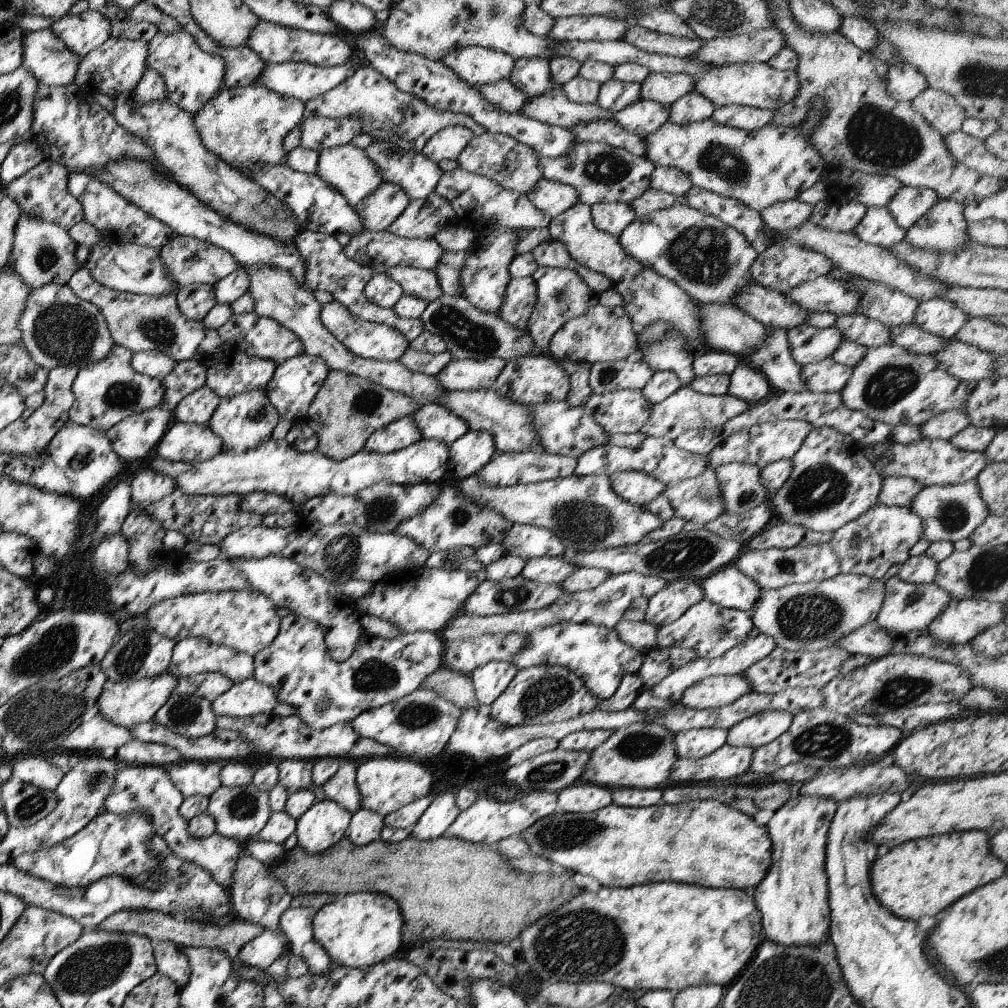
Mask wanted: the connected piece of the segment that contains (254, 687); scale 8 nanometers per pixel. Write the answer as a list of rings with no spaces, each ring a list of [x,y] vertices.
[[[251,677],[239,684],[232,684],[227,692],[213,700],[211,708],[215,716],[243,718],[266,716],[276,703],[273,688]]]

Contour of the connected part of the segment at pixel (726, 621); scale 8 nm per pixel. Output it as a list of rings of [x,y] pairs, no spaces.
[[[707,599],[689,606],[685,614],[681,614],[675,622],[659,627],[656,632],[655,644],[660,649],[679,647],[685,650],[693,650],[700,659],[713,659],[721,656],[733,646],[737,646],[747,637],[751,630],[752,622],[749,613],[737,609],[717,606]]]

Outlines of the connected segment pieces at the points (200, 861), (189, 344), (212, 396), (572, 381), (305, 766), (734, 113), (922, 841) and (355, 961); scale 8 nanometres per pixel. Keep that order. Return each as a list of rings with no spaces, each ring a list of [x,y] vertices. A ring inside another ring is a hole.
[[[120,764],[115,778],[113,778],[113,788],[109,790],[103,802],[103,811],[115,814],[129,814],[130,811],[137,810],[141,814],[147,814],[151,818],[151,828],[153,834],[163,838],[167,844],[167,850],[171,850],[179,860],[191,862],[199,866],[211,875],[213,882],[218,882],[226,891],[233,884],[233,870],[237,860],[243,855],[243,846],[234,840],[225,838],[213,832],[209,838],[193,838],[187,834],[187,822],[179,814],[179,805],[183,802],[179,790],[173,786],[168,772],[162,766],[133,766]]]
[[[83,266],[71,274],[66,285],[77,298],[99,308],[99,312],[105,318],[111,340],[129,352],[157,350],[173,358],[175,362],[195,360],[206,367],[217,363],[221,355],[228,352],[216,330],[205,328],[201,321],[187,320],[179,312],[175,296],[178,288],[171,290],[169,294],[159,294],[159,296],[114,291],[91,278],[89,271]]]
[[[203,385],[177,403],[172,410],[172,422],[206,425],[217,404],[218,396]]]
[[[559,361],[559,366],[568,375],[569,388],[564,398],[569,406],[581,406],[592,395],[588,385],[588,362]]]
[[[280,759],[277,761],[278,783],[287,794],[312,788],[312,768],[312,760]]]
[[[727,105],[715,107],[710,118],[723,126],[737,129],[759,130],[769,124],[772,113],[770,110],[753,106]]]
[[[970,830],[919,838],[919,840],[903,842],[891,850],[880,851],[869,870],[869,882],[871,882],[871,894],[889,914],[897,918],[917,920],[925,914],[935,916],[939,910],[949,906],[959,896],[965,896],[969,890],[977,886],[985,886],[991,880],[997,880],[1003,872],[1005,872],[1005,864],[989,854],[985,832]]]
[[[356,892],[337,897],[315,911],[312,935],[334,965],[366,969],[393,957],[401,944],[403,918],[398,904],[386,894]]]

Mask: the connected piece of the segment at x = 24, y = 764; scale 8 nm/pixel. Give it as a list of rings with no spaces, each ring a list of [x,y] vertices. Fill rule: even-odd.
[[[17,756],[17,760],[11,762],[11,778],[17,781],[31,784],[41,790],[53,792],[57,783],[63,778],[63,772],[52,765],[46,757]]]

